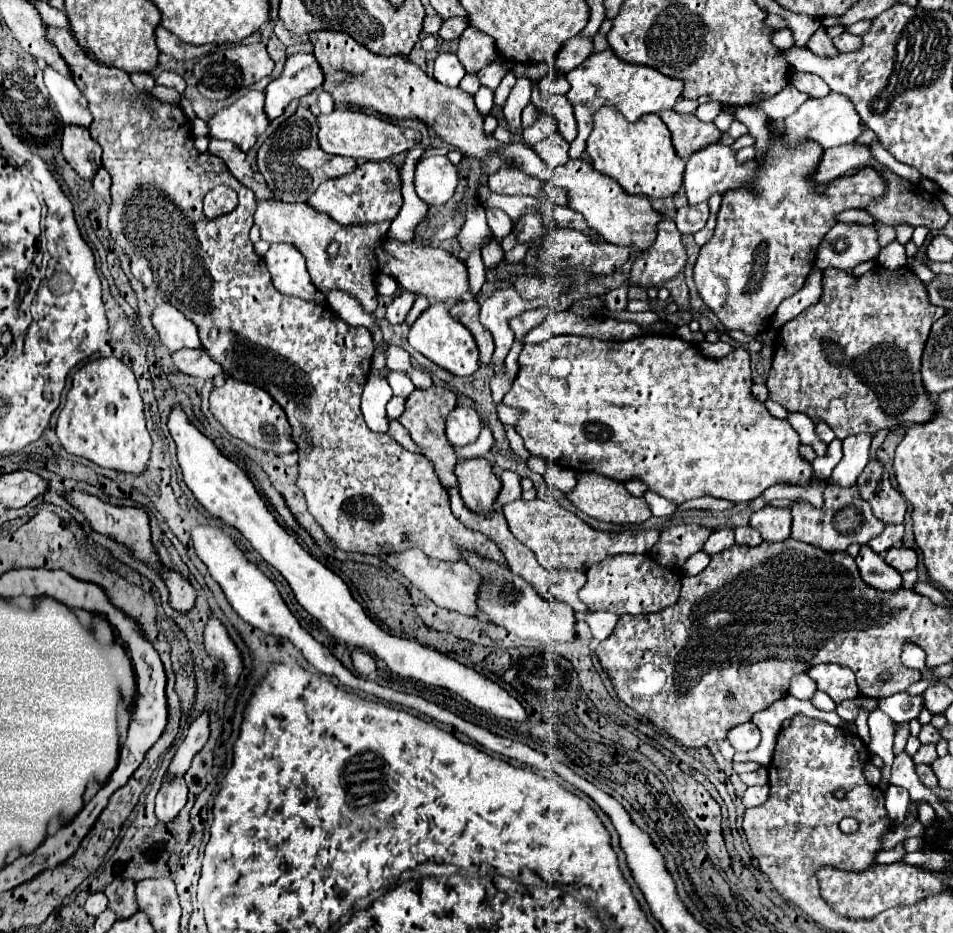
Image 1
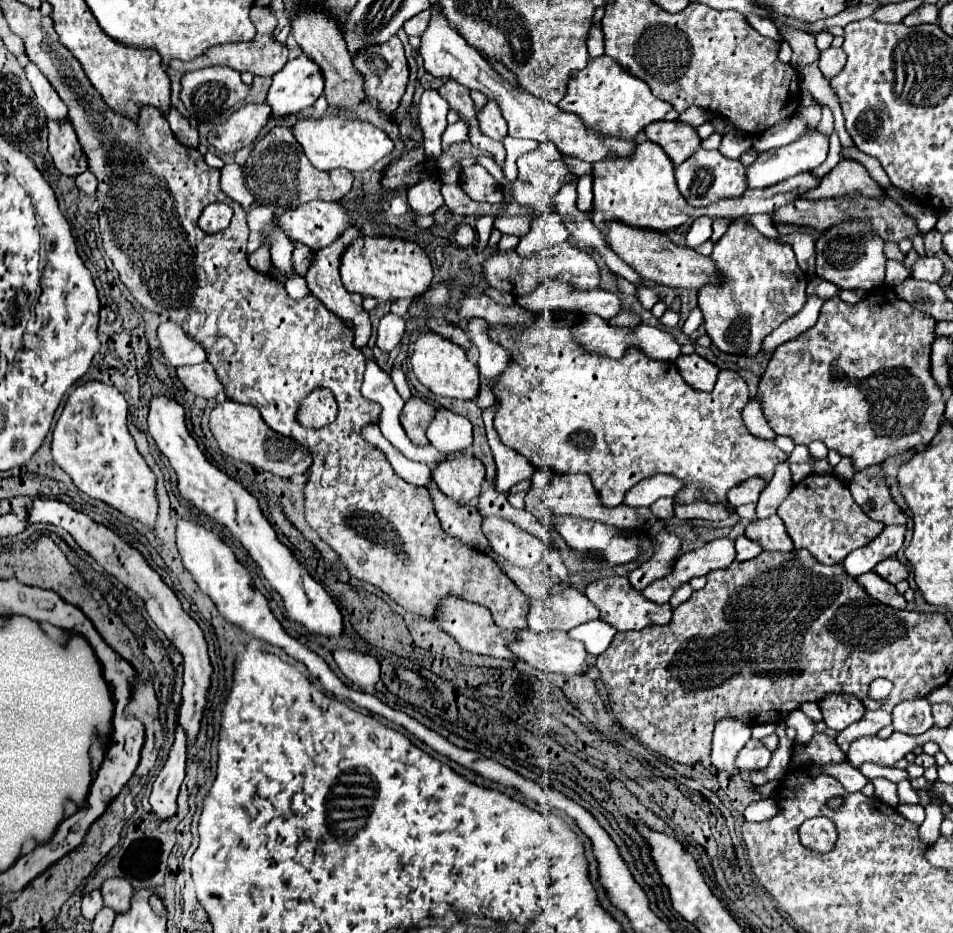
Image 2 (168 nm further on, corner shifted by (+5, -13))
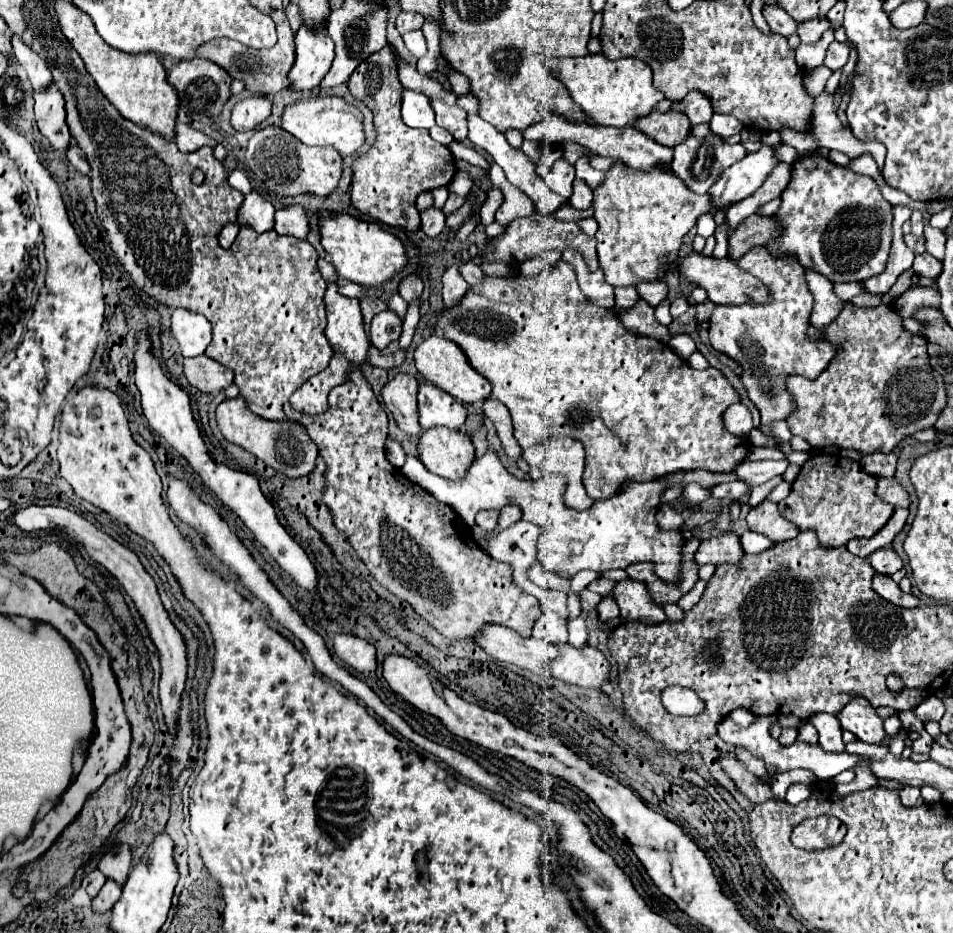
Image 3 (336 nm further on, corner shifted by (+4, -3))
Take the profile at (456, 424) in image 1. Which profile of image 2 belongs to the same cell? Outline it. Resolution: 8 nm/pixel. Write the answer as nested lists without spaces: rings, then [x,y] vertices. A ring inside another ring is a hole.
[[[441,407],[427,429],[427,439],[445,455],[463,453],[473,443],[473,425],[469,419]]]

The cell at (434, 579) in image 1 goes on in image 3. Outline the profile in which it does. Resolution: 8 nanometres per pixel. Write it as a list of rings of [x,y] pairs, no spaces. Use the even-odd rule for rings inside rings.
[[[500,625],[484,627],[484,631],[476,637],[476,643],[492,657],[512,663],[516,667],[528,669],[542,679],[552,679],[550,663],[560,655],[558,647],[540,643],[538,639],[520,639],[514,631],[508,631]]]

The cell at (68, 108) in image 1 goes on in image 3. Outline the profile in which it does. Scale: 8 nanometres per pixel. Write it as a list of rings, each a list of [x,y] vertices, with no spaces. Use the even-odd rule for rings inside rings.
[[[12,35],[12,53],[14,53],[16,61],[26,69],[28,79],[32,81],[32,87],[36,91],[40,91],[40,87],[46,87],[48,83],[52,83],[52,75],[50,75],[46,61],[38,53],[34,53],[18,35]]]

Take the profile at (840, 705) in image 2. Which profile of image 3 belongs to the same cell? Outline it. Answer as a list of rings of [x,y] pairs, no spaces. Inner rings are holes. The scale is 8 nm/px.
[[[852,699],[852,703],[844,707],[838,719],[842,723],[842,729],[854,733],[858,741],[882,745],[886,737],[884,721],[878,717],[876,709],[866,699]]]

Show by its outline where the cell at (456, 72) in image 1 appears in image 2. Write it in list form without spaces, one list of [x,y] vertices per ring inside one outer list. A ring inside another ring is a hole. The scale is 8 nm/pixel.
[[[427,89],[419,103],[419,121],[423,127],[423,147],[427,159],[437,161],[441,155],[441,135],[447,127],[449,105],[437,89]]]

